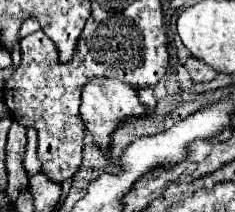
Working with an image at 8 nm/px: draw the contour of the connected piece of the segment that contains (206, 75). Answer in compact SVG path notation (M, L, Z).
M189 57L187 63L185 63L189 75L191 75L191 81L193 83L203 83L203 81L213 81L215 79L215 71L211 71L211 67L207 67L205 63L201 63L199 59L195 57Z

